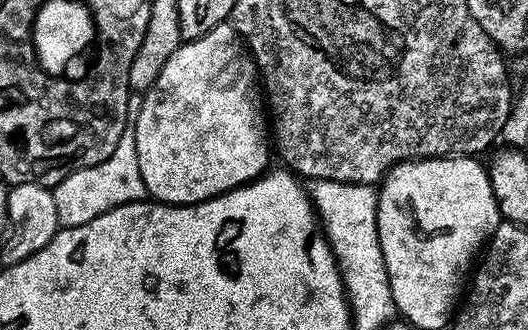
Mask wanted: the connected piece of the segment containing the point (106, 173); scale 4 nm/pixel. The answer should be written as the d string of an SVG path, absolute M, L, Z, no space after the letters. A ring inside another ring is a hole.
M131 130L121 134L121 142L117 142L117 150L113 150L108 160L97 166L70 172L53 189L53 202L57 202L57 218L60 225L65 228L81 226L117 206L132 204L146 196L147 187L141 178L141 166L137 162L135 134Z

